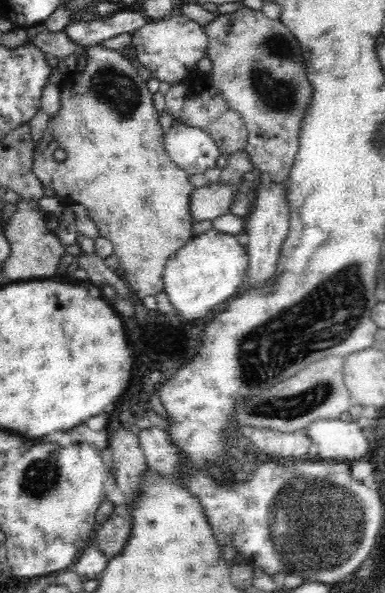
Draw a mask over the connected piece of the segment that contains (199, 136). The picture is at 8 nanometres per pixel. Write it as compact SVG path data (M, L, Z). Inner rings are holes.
M180 119L162 132L161 143L162 152L170 161L192 175L204 174L206 170L215 168L221 156L212 135L198 127L186 126Z

